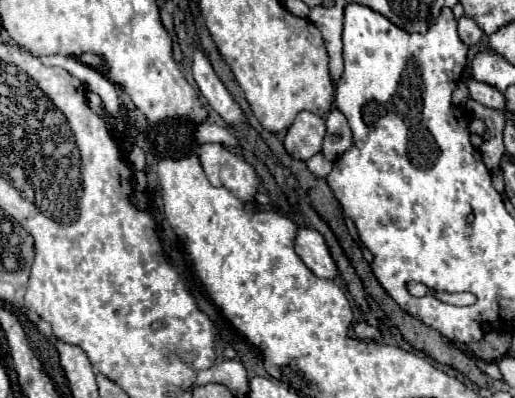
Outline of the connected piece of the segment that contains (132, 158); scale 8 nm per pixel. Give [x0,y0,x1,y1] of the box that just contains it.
[127,145,145,171]

